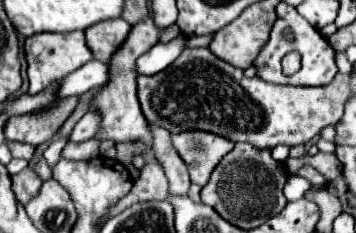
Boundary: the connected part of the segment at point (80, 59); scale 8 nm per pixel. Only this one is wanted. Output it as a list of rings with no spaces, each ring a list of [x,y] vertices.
[[[70,31],[70,33],[38,33],[24,41],[24,55],[28,61],[28,81],[30,81],[30,95],[42,91],[50,85],[50,81],[64,79],[74,69],[82,67],[92,59],[90,49],[86,47],[84,33],[82,31]]]

